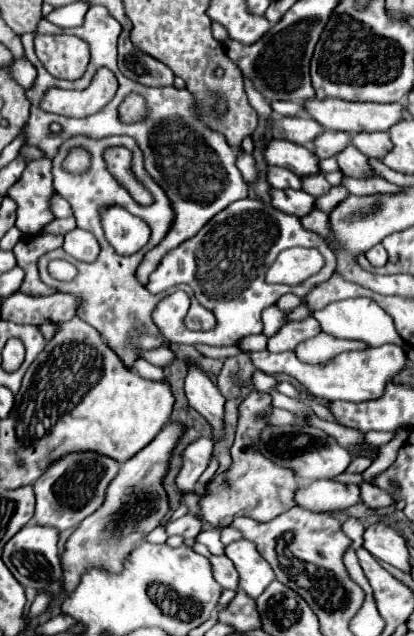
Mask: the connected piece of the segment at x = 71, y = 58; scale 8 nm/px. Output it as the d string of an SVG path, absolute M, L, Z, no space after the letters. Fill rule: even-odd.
M62 34L53 38L37 35L34 47L47 72L63 80L81 78L90 61L87 43L73 35Z

